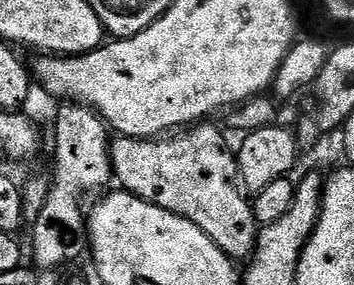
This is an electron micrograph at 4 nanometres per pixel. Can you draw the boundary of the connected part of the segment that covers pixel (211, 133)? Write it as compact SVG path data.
M199 122L169 138L138 140L134 136L119 135L110 146L110 166L115 181L119 180L125 191L133 192L141 200L160 206L204 230L208 238L224 255L235 262L249 261L254 255L260 225L254 216L254 205L247 193L240 187L238 157L226 145L221 127L213 128L213 123Z

